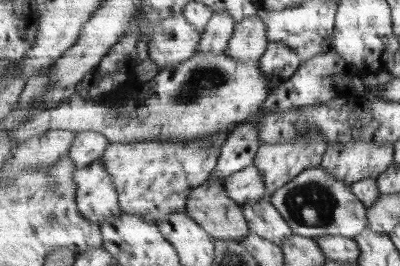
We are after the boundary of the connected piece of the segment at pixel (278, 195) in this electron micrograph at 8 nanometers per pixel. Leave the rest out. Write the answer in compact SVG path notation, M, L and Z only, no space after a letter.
M319 165L304 170L288 185L276 190L270 202L280 211L293 232L300 236L313 239L332 235L356 238L369 226L368 208L358 200L351 186L346 183Z

